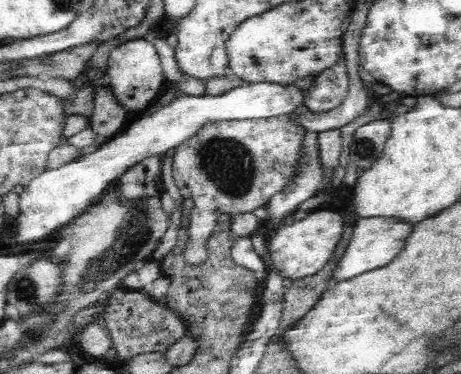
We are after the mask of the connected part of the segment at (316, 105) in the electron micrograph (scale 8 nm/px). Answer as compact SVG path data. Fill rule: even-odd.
M344 51L343 55L338 59L338 63L336 65L332 65L328 69L319 73L311 83L309 89L305 93L305 97L303 99L303 105L308 107L309 111L312 112L326 112L338 107L344 97L346 97L347 91L349 88L349 77L347 74L347 69L345 66L345 56Z

